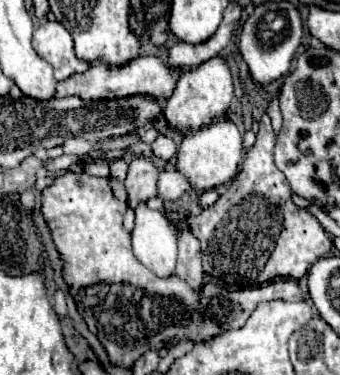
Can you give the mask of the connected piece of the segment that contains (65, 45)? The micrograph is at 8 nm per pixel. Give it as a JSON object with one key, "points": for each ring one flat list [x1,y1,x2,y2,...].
{"points":[[48,20,36,28,32,46,40,58,52,64,54,78,64,80,76,72,84,72,88,68,86,62,78,60,74,54,74,42,70,32,56,20]]}

